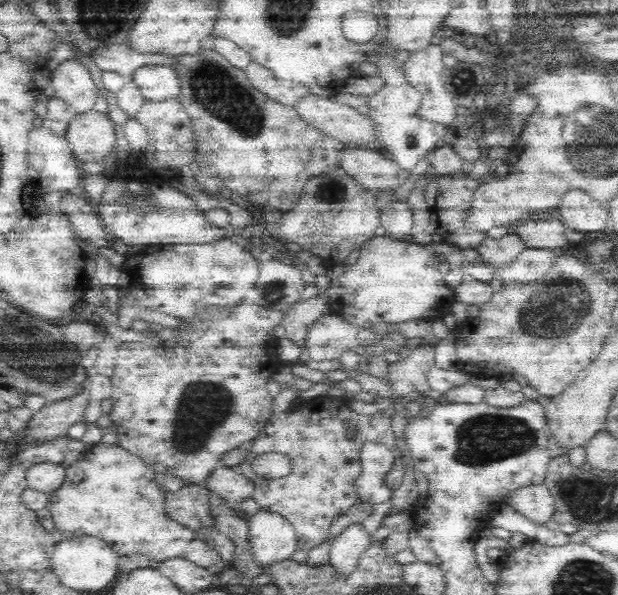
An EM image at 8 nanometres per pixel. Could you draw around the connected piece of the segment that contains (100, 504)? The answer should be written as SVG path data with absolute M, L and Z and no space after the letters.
M100 443L87 449L83 457L72 466L67 467L66 478L62 487L53 491L47 508L51 511L55 527L62 531L70 531L74 535L96 535L108 543L117 556L132 552L140 553L147 558L164 561L173 557L181 557L192 563L208 569L211 573L220 574L228 566L221 560L217 551L207 549L203 543L189 530L172 521L165 512L165 492L155 480L155 472L147 466L137 455L120 447L120 445L107 445Z

